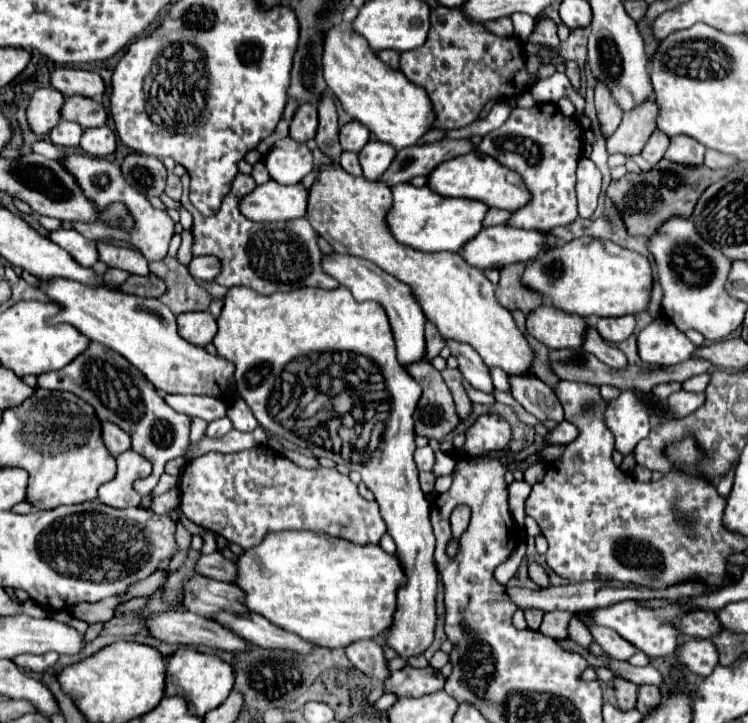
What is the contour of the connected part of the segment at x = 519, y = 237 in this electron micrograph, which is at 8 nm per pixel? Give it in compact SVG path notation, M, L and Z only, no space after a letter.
M511 226L483 228L461 256L479 270L503 268L515 262L533 260L545 244L545 234L535 230L521 230Z

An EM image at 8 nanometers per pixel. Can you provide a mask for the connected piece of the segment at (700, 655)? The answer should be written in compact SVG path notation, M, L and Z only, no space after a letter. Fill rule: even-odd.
M689 640L679 648L677 664L687 668L689 672L709 676L713 668L719 664L717 658L717 646L713 646L711 640Z

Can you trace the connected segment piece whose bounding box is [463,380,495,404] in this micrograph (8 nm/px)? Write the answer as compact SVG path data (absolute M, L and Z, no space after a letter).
M463 380L463 386L467 388L467 394L469 394L469 398L471 398L475 404L495 404L495 398L493 398L491 394L485 394L485 392L477 392L477 390L473 390L465 380Z

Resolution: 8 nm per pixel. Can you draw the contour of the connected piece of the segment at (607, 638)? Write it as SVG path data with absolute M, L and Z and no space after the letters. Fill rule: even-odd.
M589 626L589 630L591 630L595 642L601 644L601 648L617 660L629 660L637 652L637 648L633 644L629 644L625 638L621 638L615 630L609 630L605 626Z

